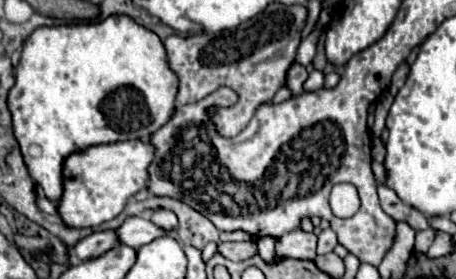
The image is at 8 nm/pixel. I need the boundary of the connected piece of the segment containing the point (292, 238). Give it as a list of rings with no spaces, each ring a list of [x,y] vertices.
[[[303,230],[289,232],[277,240],[277,256],[279,258],[297,258],[297,260],[313,260],[317,248],[317,236],[307,234]]]

